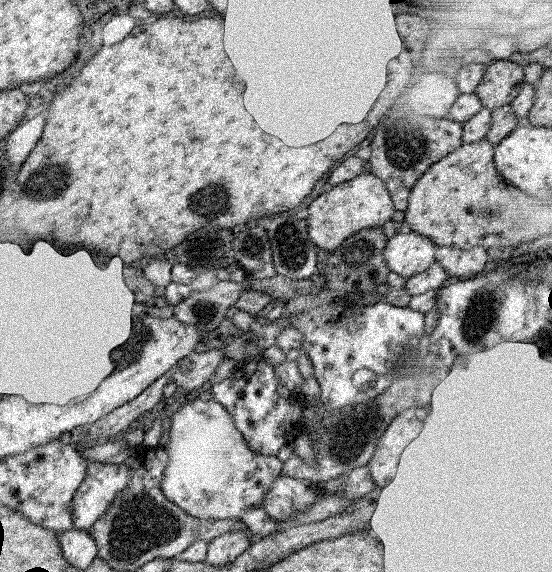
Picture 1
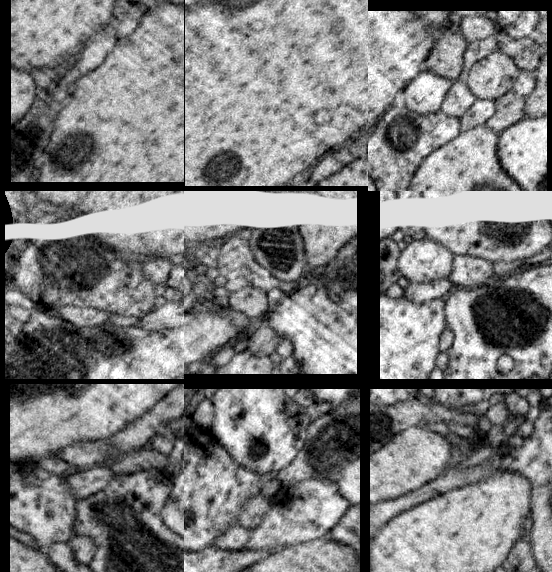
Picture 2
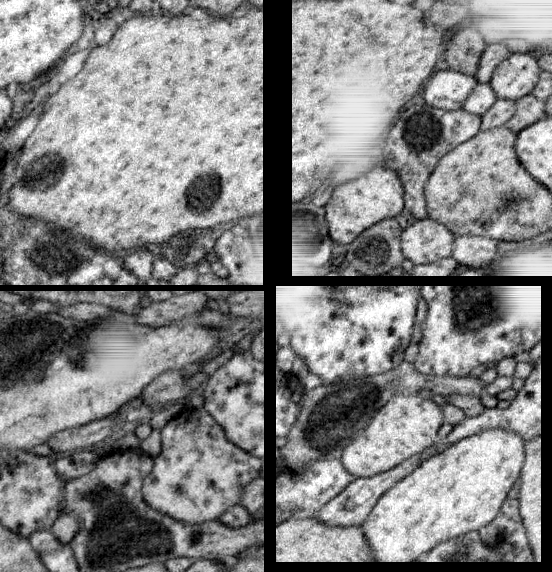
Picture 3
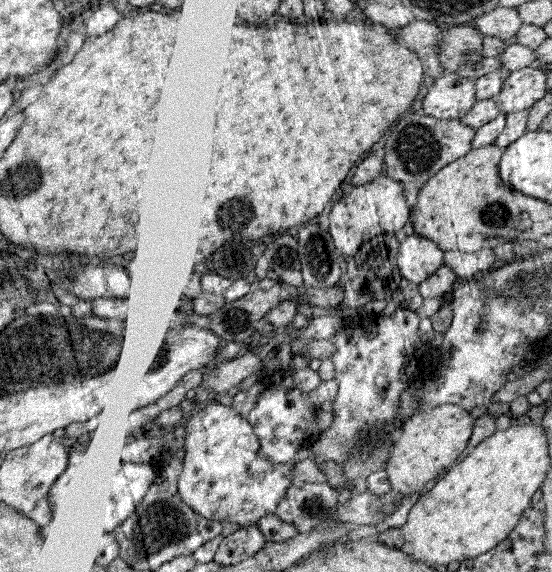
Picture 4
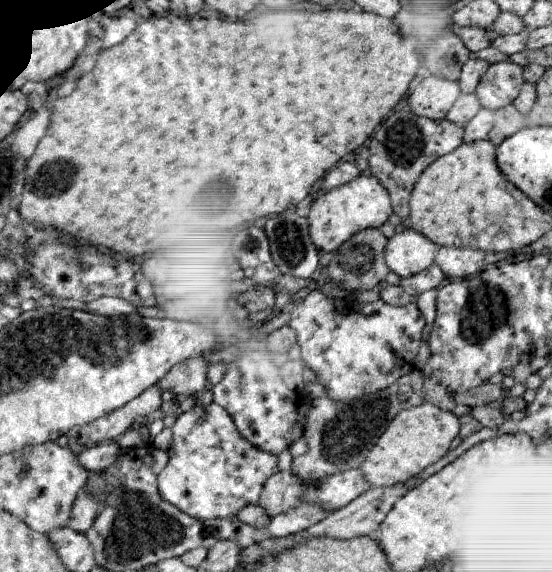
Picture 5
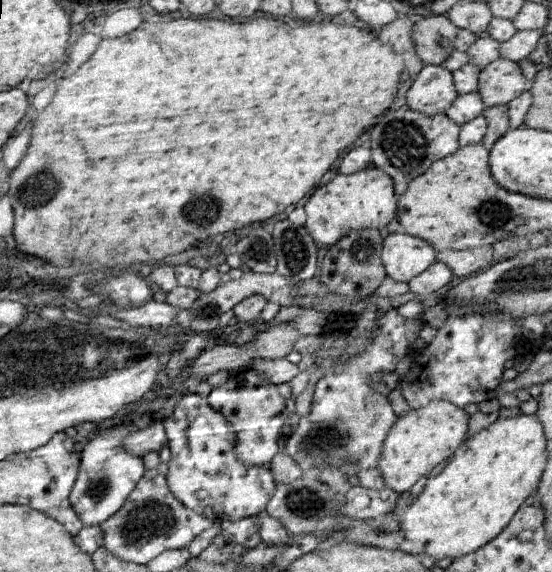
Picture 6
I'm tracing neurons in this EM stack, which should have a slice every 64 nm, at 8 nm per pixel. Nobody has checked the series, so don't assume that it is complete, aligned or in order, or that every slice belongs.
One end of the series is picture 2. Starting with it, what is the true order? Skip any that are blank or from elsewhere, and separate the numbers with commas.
2, 3, 5, 1, 4, 6

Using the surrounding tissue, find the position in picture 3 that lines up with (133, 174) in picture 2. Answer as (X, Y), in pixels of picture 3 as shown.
(109, 194)

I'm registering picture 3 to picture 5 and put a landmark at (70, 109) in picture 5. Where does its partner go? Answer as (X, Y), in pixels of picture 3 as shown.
(56, 108)

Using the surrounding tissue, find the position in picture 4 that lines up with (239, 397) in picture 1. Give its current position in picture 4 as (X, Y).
(261, 404)

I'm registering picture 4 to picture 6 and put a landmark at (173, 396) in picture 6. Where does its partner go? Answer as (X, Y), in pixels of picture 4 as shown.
(193, 402)

